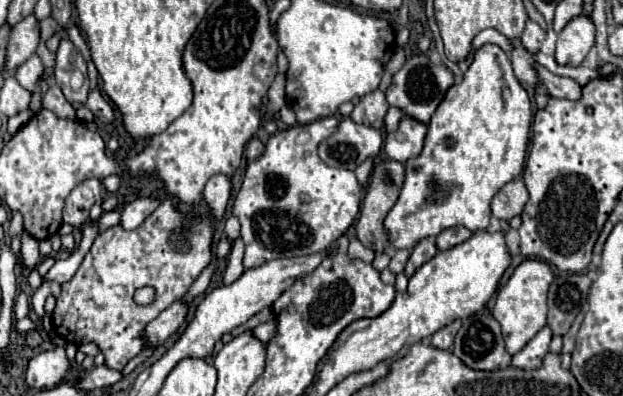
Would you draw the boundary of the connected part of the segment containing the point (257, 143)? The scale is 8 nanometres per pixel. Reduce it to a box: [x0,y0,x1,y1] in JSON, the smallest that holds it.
[245,138,263,162]

